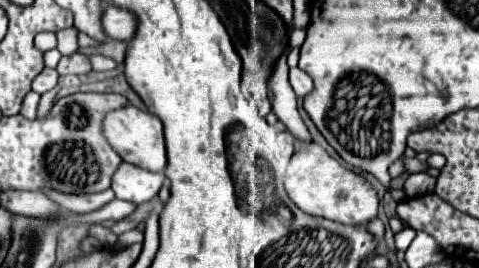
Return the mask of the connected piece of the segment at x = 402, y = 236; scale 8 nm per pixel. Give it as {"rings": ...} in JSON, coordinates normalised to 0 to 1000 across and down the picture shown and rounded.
{"rings":[[[843,847],[843,862],[835,862],[827,877],[827,929],[848,937],[856,922],[856,907],[864,899],[864,884],[868,884],[868,862],[860,847]]]}

